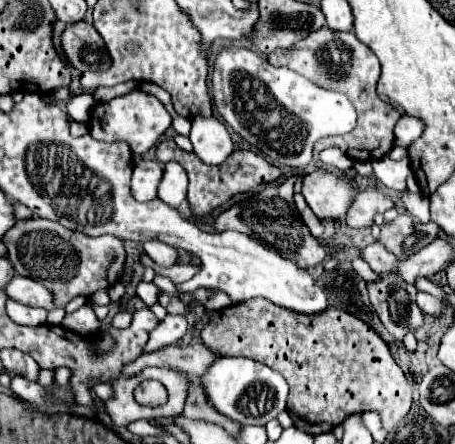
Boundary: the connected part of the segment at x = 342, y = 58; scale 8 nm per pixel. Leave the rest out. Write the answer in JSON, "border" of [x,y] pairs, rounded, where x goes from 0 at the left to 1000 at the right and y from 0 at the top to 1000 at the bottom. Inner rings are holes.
{"border":[[[705,63],[688,77],[679,77],[679,86],[666,86],[662,95],[653,95],[648,104],[640,104],[631,113],[604,113],[600,122],[587,126],[587,135],[600,149],[631,149],[640,158],[653,158],[662,171],[670,171],[675,180],[684,180],[697,194],[736,198],[741,207],[754,207],[780,239],[785,284],[767,302],[701,315],[692,324],[692,342],[705,342],[710,333],[745,333],[776,365],[780,365],[780,356],[820,365],[820,360],[833,360],[855,347],[855,338],[864,333],[864,284],[881,266],[881,257],[859,234],[846,234],[829,216],[824,194],[829,194],[829,180],[837,167],[833,135],[802,99],[793,99],[785,90],[785,81],[776,72],[736,72],[723,63]]]}

